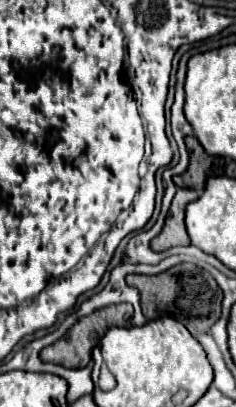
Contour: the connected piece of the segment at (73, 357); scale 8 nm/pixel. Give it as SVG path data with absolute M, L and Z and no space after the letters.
M114 304L114 306L106 306L98 312L92 312L90 316L82 318L62 340L58 340L52 346L46 346L40 352L40 358L44 362L52 362L52 364L60 364L66 368L84 368L90 362L92 356L92 348L98 344L98 340L106 334L108 328L112 326L132 326L132 306L130 304Z

